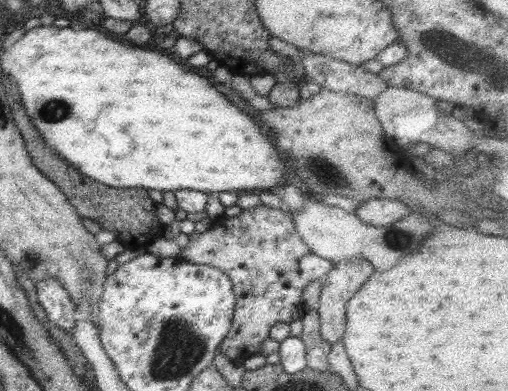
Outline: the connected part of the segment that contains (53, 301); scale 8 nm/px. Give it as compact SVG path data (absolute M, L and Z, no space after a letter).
M45 278L35 283L35 292L47 322L71 334L75 324L75 305L64 288L56 280Z

